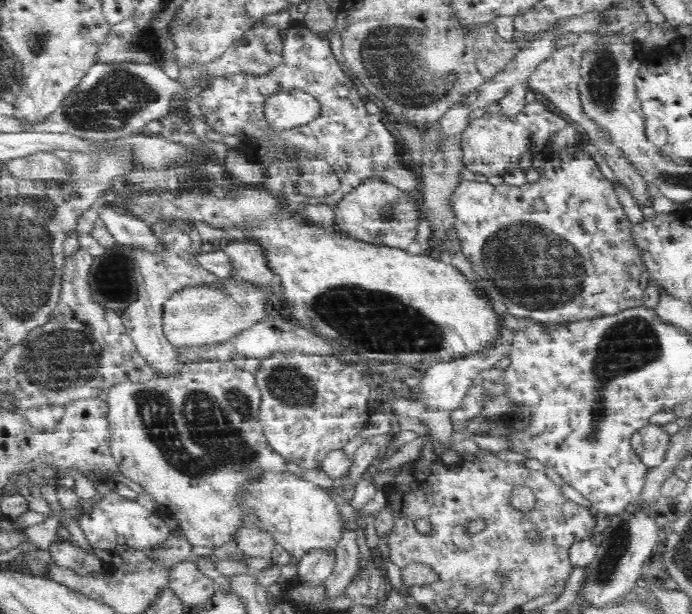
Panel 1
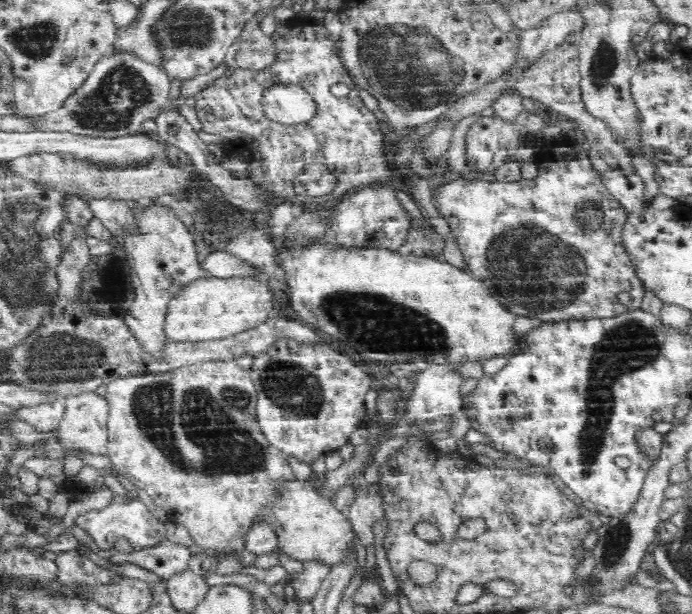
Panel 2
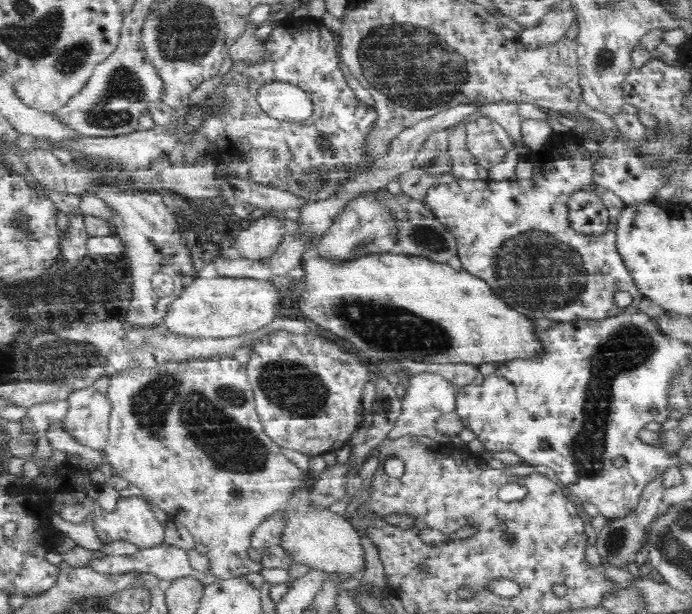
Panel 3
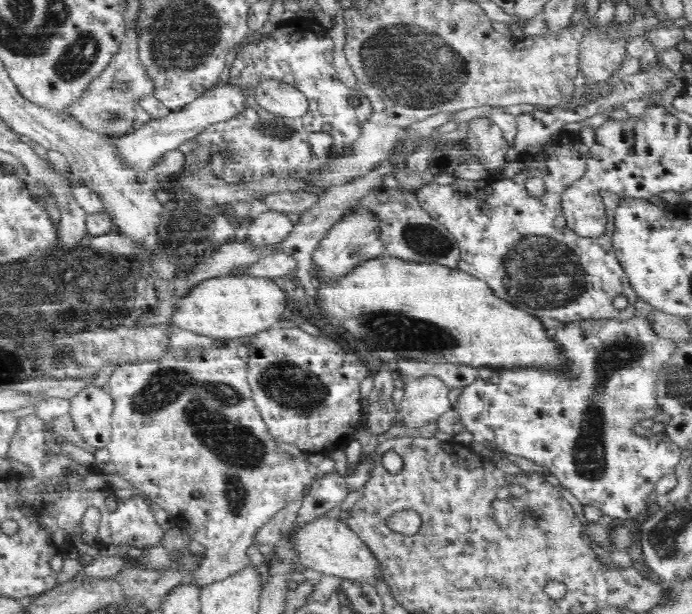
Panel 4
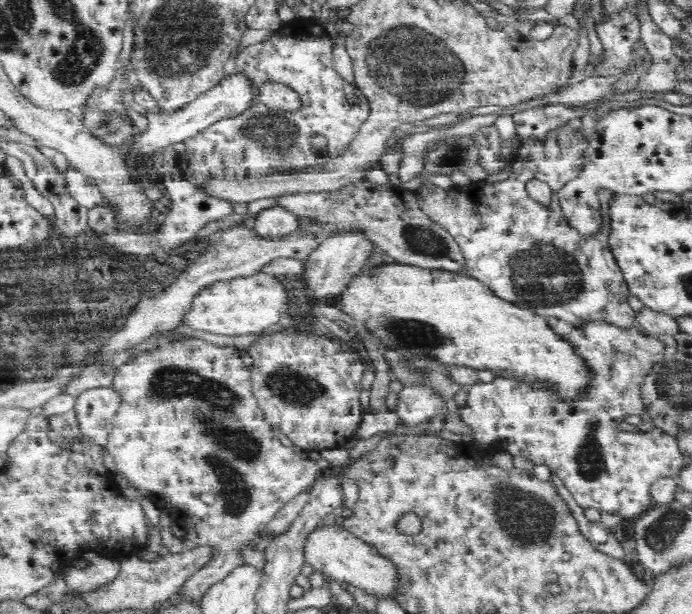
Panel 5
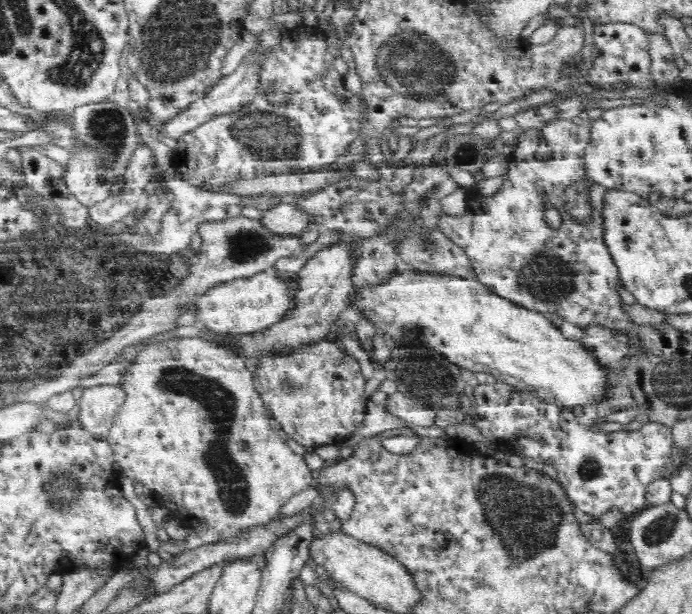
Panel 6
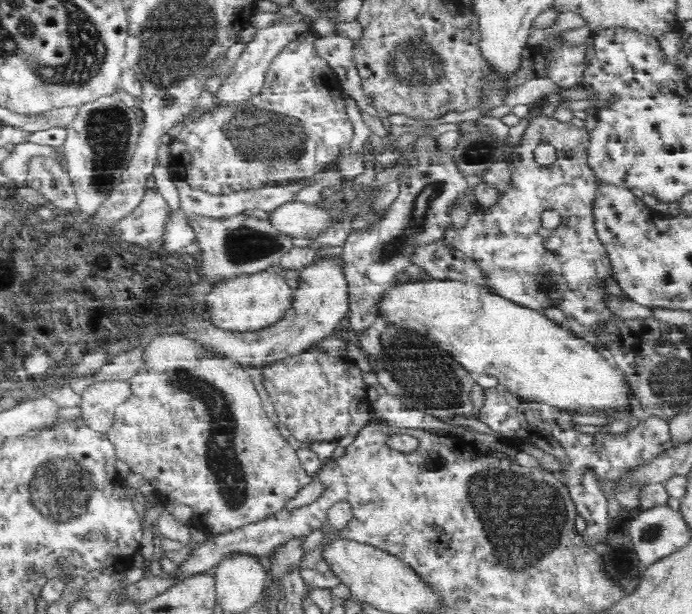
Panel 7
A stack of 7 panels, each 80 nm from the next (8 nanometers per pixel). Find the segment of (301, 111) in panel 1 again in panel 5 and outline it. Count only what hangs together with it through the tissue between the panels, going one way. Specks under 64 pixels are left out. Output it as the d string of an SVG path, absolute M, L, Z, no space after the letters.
M264 81L259 88L258 100L266 108L282 112L296 112L302 108L300 93L279 82Z

